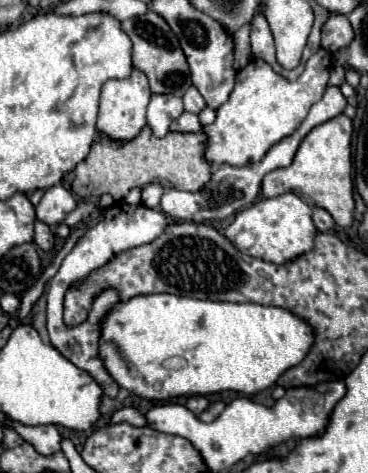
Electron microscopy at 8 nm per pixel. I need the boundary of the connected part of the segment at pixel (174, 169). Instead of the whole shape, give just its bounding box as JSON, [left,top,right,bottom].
[72,126,212,202]

